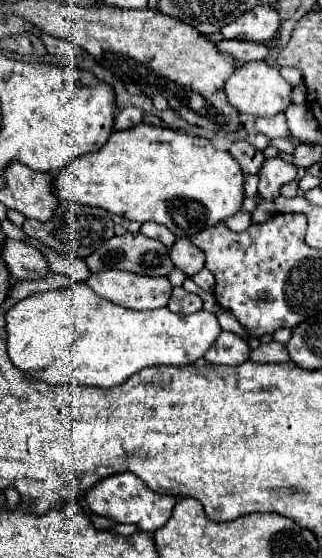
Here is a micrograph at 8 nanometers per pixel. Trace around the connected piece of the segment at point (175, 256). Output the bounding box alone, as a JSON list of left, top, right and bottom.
[170,237,204,277]

